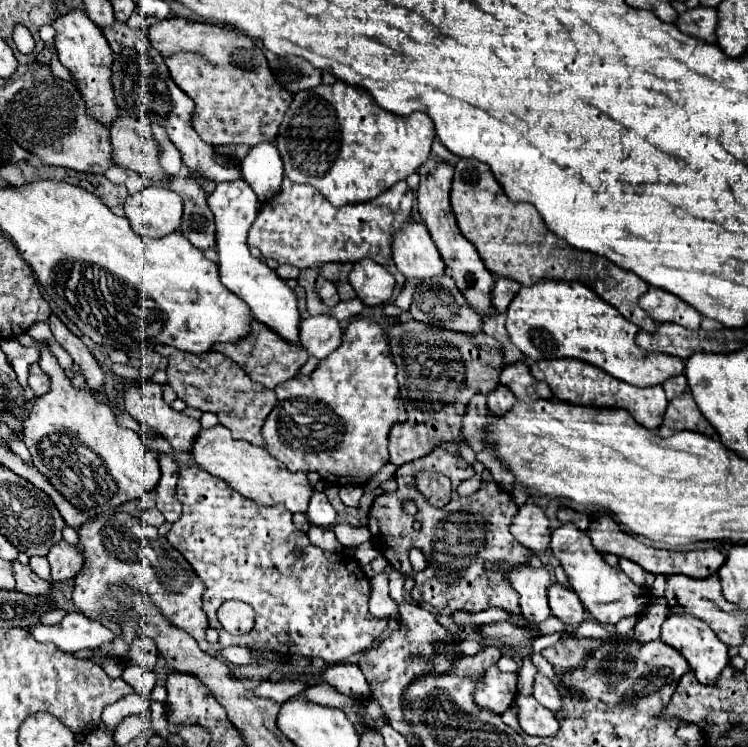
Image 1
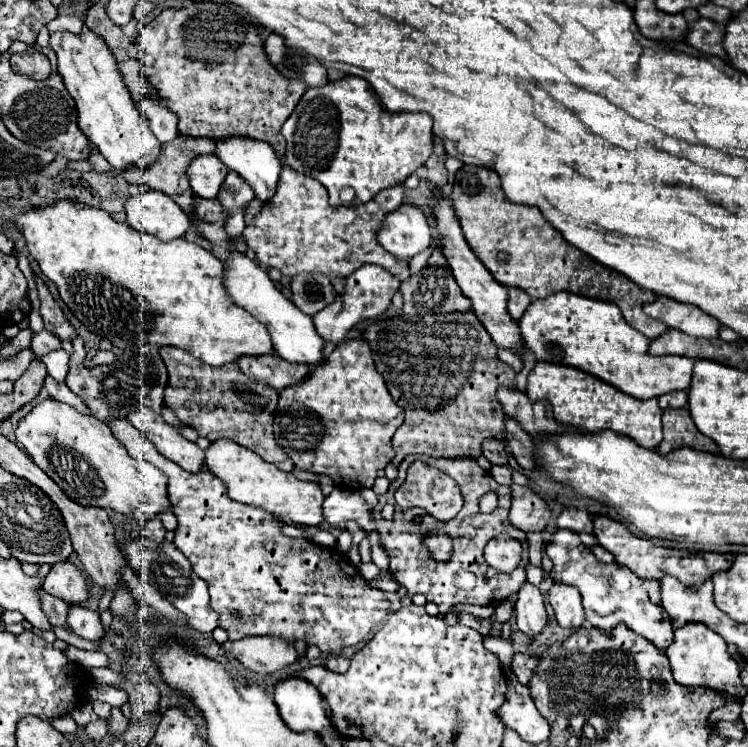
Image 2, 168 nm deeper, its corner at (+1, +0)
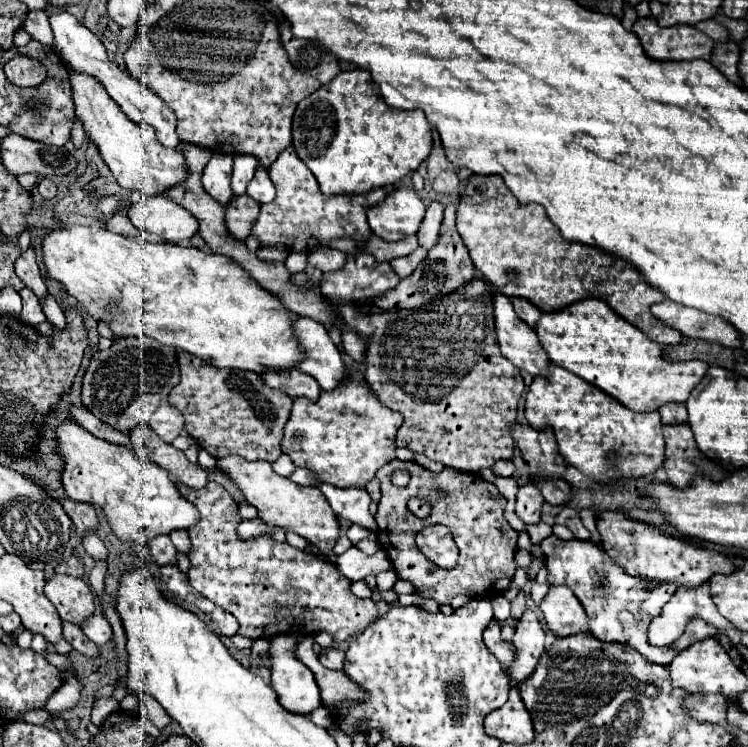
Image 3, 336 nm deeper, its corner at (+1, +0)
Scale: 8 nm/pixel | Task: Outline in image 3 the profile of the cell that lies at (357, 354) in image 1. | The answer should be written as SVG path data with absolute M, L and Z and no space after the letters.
M357 374L331 392L321 392L317 402L295 398L291 416L285 424L283 452L295 466L309 468L321 482L347 488L365 486L375 472L395 458L395 434L403 416L385 408L365 380Z

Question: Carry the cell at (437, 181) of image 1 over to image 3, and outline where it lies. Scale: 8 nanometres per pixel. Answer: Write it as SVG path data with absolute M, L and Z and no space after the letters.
M495 294L493 302L501 354L531 376L549 376L547 366L551 364L551 360L547 358L543 346L539 346L535 330L517 318L509 298L505 298L503 294Z

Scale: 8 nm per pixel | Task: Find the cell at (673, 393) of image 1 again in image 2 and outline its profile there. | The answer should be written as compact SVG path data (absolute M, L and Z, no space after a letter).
M675 390L675 392L663 394L663 396L659 396L659 406L663 410L667 410L667 408L683 408L683 406L687 406L687 392L685 390Z

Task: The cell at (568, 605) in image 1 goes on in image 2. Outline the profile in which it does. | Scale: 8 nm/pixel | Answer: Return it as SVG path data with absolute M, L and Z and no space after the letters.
M553 584L547 592L547 600L553 606L555 620L563 628L581 628L585 624L579 590L567 584Z

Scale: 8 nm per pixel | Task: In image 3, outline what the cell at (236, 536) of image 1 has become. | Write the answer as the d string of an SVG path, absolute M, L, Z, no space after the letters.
M175 482L179 492L197 506L201 520L197 526L189 528L189 538L193 544L193 550L189 552L191 568L189 568L189 582L191 586L233 614L239 622L239 634L247 636L251 640L257 638L269 638L275 634L317 634L317 632L329 632L335 636L335 640L351 638L359 632L363 632L371 622L377 620L377 604L371 598L357 598L351 592L351 582L339 574L339 570L313 554L307 554L303 550L297 550L289 546L287 542L279 544L273 538L259 536L249 542L241 542L237 538L237 524L241 522L241 516L237 512L237 504L233 502L231 494L217 482L211 482L209 486L195 490L189 486L183 486L181 482Z

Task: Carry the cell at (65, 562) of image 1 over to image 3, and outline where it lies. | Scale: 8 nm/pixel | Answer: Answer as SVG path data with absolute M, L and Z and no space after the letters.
M53 574L45 584L45 596L57 608L61 620L81 626L95 612L93 594L85 580L67 574Z

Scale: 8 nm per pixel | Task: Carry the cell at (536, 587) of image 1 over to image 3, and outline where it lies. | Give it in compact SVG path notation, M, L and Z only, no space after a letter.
M525 610L523 618L517 624L517 632L511 640L515 646L515 662L507 670L509 686L519 686L533 674L539 658L545 652L543 640L545 640L543 624L531 610Z

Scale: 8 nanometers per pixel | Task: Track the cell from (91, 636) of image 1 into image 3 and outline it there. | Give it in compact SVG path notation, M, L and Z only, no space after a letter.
M93 614L91 618L87 618L83 624L81 624L81 630L85 632L85 636L95 642L97 646L103 646L107 644L111 638L113 638L113 632L111 632L111 626L107 622L107 618L103 614Z

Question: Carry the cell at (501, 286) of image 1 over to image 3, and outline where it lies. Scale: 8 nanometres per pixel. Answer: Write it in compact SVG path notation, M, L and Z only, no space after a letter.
M515 298L515 300L511 300L511 304L513 304L513 310L517 312L517 316L535 328L535 322L539 322L541 310L535 310L535 306L523 298Z

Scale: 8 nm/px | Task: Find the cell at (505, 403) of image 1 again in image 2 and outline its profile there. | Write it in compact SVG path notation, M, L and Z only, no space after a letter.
M505 416L505 444L521 468L525 468L525 470L535 468L531 436L527 432L519 430L519 424L511 422L511 418L507 418L507 416Z

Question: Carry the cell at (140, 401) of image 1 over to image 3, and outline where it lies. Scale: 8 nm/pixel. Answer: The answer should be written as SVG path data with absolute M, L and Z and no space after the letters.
M147 426L135 428L131 432L131 442L139 458L167 470L177 482L189 488L203 488L207 484L207 470L203 470L199 464L191 464L181 450L173 448L171 444L165 444Z

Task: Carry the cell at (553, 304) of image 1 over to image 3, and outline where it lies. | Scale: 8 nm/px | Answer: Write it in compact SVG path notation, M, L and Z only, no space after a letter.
M597 298L579 300L559 312L541 314L535 330L553 364L595 384L633 412L655 412L669 402L687 402L691 390L709 370L707 362L699 360L667 362L661 344L649 340L639 328L613 312L607 302Z

